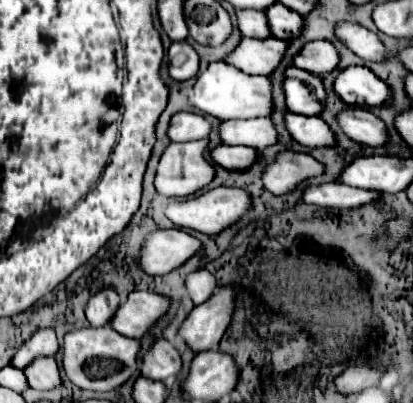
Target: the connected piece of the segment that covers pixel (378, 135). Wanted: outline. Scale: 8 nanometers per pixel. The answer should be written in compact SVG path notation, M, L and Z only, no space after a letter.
M357 106L343 108L337 112L335 120L341 132L353 142L365 146L381 146L387 142L385 124L367 108L357 108Z

